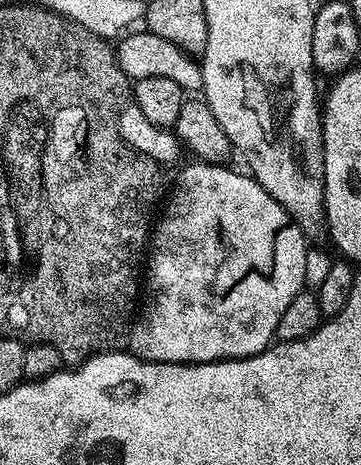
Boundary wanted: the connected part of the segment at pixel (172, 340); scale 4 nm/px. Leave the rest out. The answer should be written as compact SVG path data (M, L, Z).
M223 163L194 164L187 165L180 171L179 178L175 181L175 190L172 193L170 190L166 198L167 210L164 211L163 218L161 213L149 237L149 252L145 257L145 296L142 298L137 320L132 324L129 338L129 351L134 357L140 357L142 361L196 365L210 361L236 361L239 357L257 355L276 340L281 315L285 315L285 307L289 307L295 296L305 289L305 255L309 242L303 238L304 226L294 221L283 210L281 203L277 203L277 199L273 199L273 195L269 195L269 191L265 191L265 187L261 187L255 182L254 177L246 172L243 174L235 169L226 169L226 164Z

